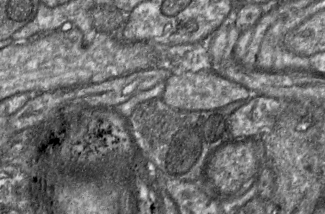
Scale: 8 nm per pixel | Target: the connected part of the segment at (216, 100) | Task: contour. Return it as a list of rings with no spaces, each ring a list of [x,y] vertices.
[[[213,70],[193,71],[173,71],[171,76],[165,81],[165,90],[162,100],[168,106],[184,111],[209,111],[219,110],[224,106],[236,102],[247,101],[253,98],[254,94],[246,87],[233,82]]]

